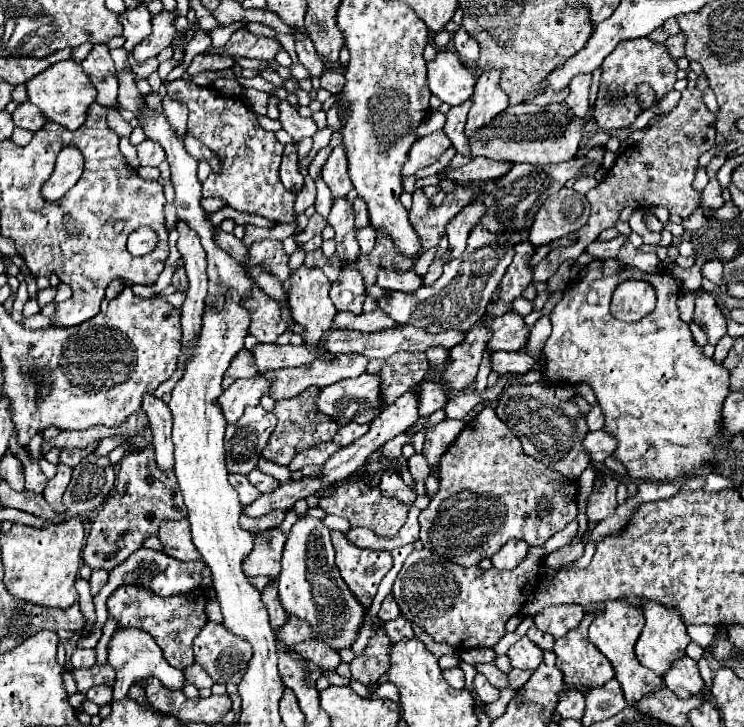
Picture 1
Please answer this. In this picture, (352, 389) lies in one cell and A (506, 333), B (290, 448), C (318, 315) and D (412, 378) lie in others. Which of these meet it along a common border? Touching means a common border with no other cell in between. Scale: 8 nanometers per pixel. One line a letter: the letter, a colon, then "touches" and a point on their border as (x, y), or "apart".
A: apart
B: touches (323, 412)
C: apart
D: touches (380, 383)

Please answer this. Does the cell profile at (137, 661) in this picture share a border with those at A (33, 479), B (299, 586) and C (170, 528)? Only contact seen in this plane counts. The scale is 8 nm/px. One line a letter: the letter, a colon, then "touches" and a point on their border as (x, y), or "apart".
A: apart
B: apart
C: apart

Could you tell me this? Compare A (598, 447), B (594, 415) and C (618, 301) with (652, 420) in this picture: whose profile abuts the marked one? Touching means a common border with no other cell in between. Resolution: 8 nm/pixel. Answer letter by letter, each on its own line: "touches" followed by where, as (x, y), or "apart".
A: touches (615, 440)
B: touches (603, 414)
C: touches (646, 314)

